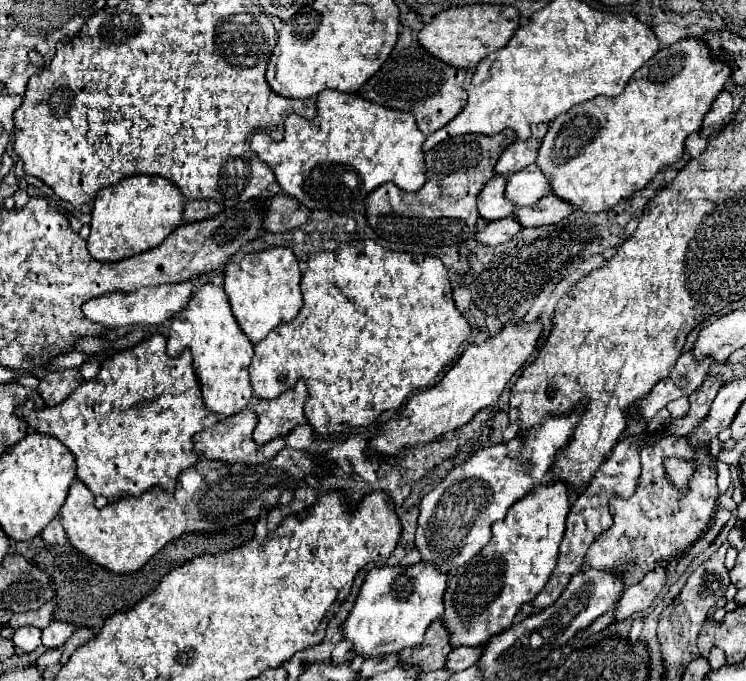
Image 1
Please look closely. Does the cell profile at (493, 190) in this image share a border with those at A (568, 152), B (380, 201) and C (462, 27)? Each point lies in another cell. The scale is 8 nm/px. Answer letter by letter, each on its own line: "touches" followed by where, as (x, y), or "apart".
A: apart
B: touches (478, 195)
C: apart

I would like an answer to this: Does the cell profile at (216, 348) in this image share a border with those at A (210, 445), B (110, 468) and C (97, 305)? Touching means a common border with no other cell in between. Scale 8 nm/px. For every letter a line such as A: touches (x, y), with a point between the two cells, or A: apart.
A: touches (233, 414)
B: touches (194, 375)
C: touches (187, 304)

